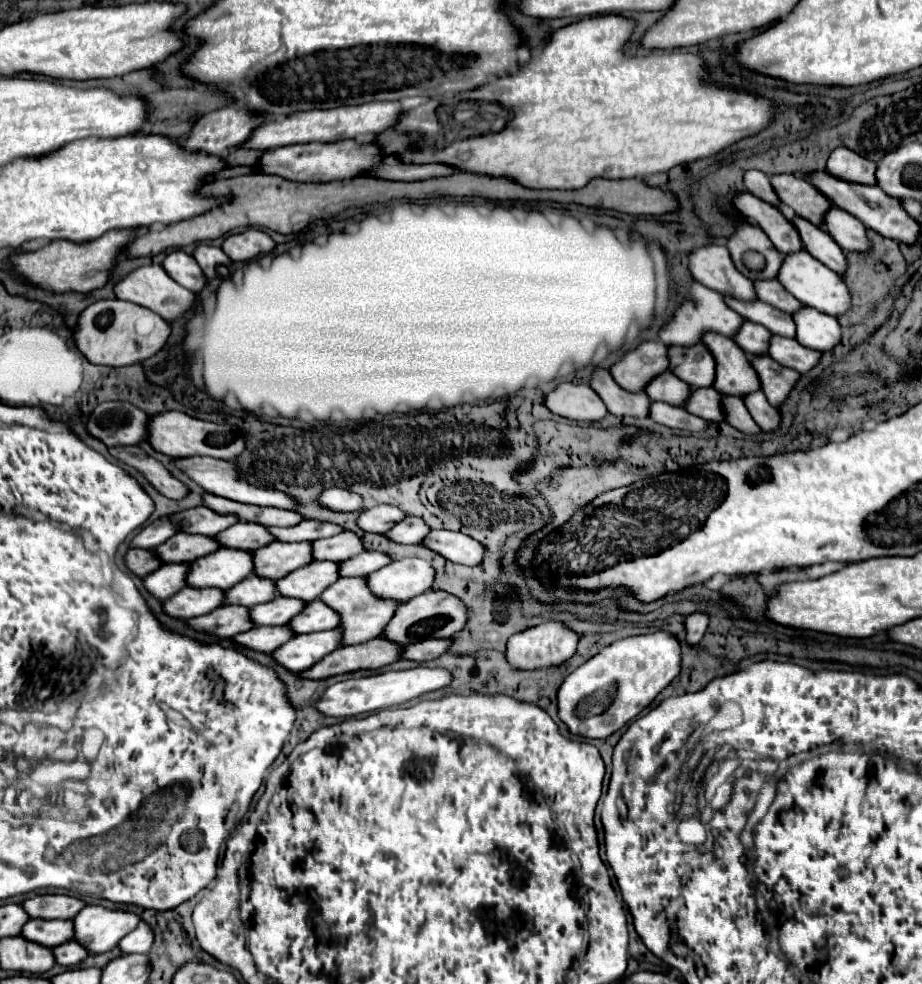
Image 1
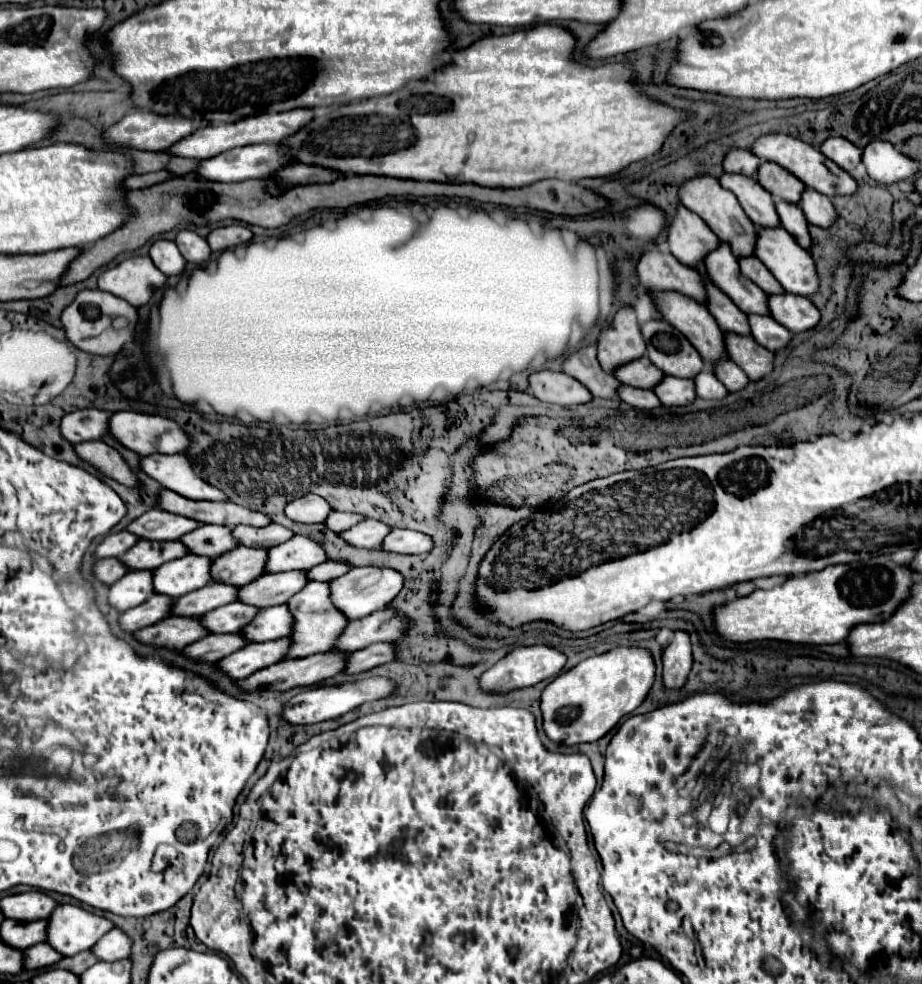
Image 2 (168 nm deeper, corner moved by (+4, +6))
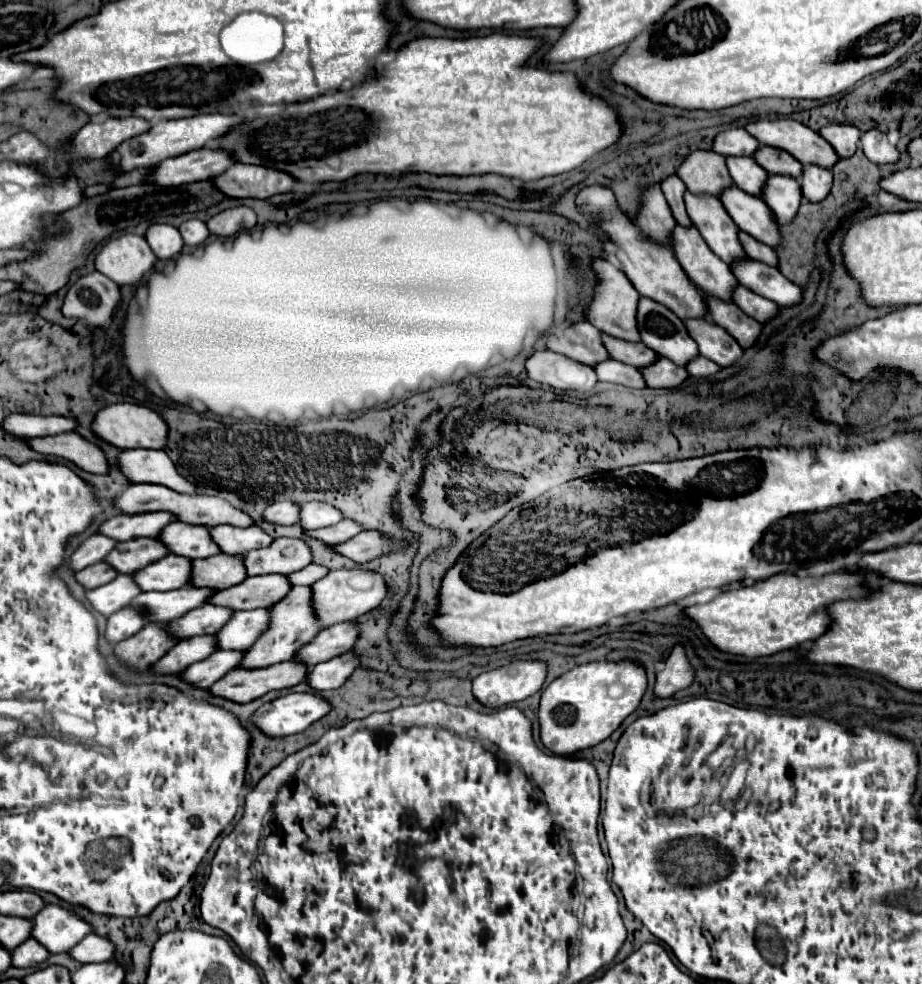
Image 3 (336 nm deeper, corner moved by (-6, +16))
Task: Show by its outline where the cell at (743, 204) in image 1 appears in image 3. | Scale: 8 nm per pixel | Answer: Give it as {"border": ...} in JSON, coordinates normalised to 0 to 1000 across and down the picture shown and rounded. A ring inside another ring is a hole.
{"border":[[[789,159],[789,171],[797,189],[815,199],[825,199],[825,187],[830,187],[832,175],[823,171],[817,161]]]}

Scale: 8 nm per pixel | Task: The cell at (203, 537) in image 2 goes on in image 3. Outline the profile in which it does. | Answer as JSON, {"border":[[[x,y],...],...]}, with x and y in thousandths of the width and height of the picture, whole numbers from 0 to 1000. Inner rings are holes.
{"border":[[[181,533],[172,547],[175,553],[183,559],[183,563],[198,565],[205,569],[214,567],[227,567],[238,561],[235,553],[231,555],[231,549],[227,549],[227,537],[209,537],[205,533]]]}

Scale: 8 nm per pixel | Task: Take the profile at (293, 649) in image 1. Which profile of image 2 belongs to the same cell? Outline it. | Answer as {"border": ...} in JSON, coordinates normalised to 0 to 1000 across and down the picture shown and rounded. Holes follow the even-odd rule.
{"border":[[[300,648],[294,652],[274,652],[264,661],[238,671],[238,679],[255,691],[264,691],[279,681],[285,681],[298,673],[305,673],[316,659],[316,648]]]}

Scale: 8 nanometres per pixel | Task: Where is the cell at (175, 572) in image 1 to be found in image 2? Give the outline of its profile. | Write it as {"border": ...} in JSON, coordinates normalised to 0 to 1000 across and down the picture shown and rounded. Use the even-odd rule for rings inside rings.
{"border":[[[142,579],[129,591],[120,596],[118,612],[127,620],[138,620],[155,614],[166,604],[166,581],[164,579]]]}

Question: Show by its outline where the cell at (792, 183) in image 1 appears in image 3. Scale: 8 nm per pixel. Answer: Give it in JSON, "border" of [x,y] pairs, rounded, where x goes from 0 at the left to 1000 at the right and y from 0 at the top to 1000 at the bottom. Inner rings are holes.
{"border":[[[828,148],[817,157],[819,165],[830,171],[834,177],[851,177],[851,179],[860,179],[867,181],[871,175],[871,169],[867,163],[862,163],[856,154],[849,154],[845,150],[838,148]]]}

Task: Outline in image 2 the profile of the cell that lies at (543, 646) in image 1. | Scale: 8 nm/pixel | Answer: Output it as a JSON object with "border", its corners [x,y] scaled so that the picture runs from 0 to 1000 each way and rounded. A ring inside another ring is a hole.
{"border":[[[582,654],[582,657],[559,657],[554,663],[550,663],[539,675],[535,675],[524,687],[522,687],[522,697],[524,701],[541,701],[550,703],[556,699],[567,699],[567,697],[578,697],[591,689],[604,687],[615,673],[615,667],[598,657]]]}

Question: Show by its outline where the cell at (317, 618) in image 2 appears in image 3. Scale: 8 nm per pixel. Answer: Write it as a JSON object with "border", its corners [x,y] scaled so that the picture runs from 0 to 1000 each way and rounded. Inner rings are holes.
{"border":[[[316,598],[309,608],[294,616],[290,640],[266,661],[259,679],[274,681],[318,671],[318,663],[322,663],[322,659],[326,659],[331,650],[339,650],[339,646],[344,646],[344,640],[348,638],[344,634],[344,628],[339,626],[339,616],[335,614],[335,598]]]}

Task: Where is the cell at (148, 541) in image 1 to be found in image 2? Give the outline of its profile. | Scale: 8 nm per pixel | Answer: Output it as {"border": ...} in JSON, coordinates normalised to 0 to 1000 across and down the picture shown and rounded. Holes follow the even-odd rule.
{"border":[[[138,539],[129,543],[118,543],[107,555],[105,555],[105,567],[116,567],[116,565],[131,565],[136,563],[142,555],[146,555],[151,547]]]}

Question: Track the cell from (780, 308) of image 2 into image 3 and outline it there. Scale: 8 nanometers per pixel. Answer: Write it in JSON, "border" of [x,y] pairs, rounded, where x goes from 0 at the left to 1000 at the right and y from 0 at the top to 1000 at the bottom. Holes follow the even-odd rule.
{"border":[[[806,262],[795,266],[793,276],[802,289],[828,303],[838,305],[843,311],[858,311],[869,305],[869,293],[856,287],[843,272],[834,268]]]}

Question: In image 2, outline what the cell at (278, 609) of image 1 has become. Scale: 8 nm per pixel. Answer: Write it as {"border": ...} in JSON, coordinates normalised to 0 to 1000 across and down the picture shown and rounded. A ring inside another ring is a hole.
{"border":[[[251,612],[238,620],[229,620],[218,626],[218,634],[227,638],[227,642],[261,642],[279,624],[281,616],[268,616],[266,612]]]}

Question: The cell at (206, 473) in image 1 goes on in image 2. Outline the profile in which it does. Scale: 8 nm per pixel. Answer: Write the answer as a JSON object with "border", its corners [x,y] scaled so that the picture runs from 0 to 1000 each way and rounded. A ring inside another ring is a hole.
{"border":[[[201,459],[194,461],[164,461],[153,467],[153,476],[175,490],[179,496],[214,508],[246,508],[246,502],[235,494],[211,482],[211,476],[201,476],[201,467],[207,467]]]}

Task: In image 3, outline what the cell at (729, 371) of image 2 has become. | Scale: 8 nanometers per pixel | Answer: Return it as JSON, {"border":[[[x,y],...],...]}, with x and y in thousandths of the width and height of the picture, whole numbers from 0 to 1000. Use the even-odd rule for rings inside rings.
{"border":[[[747,323],[741,327],[747,341],[756,348],[760,362],[773,366],[782,374],[793,372],[799,364],[804,364],[806,356],[799,350],[799,346],[793,339],[789,339],[789,335],[784,335],[782,331],[769,327],[769,323],[762,323],[762,325]]]}

